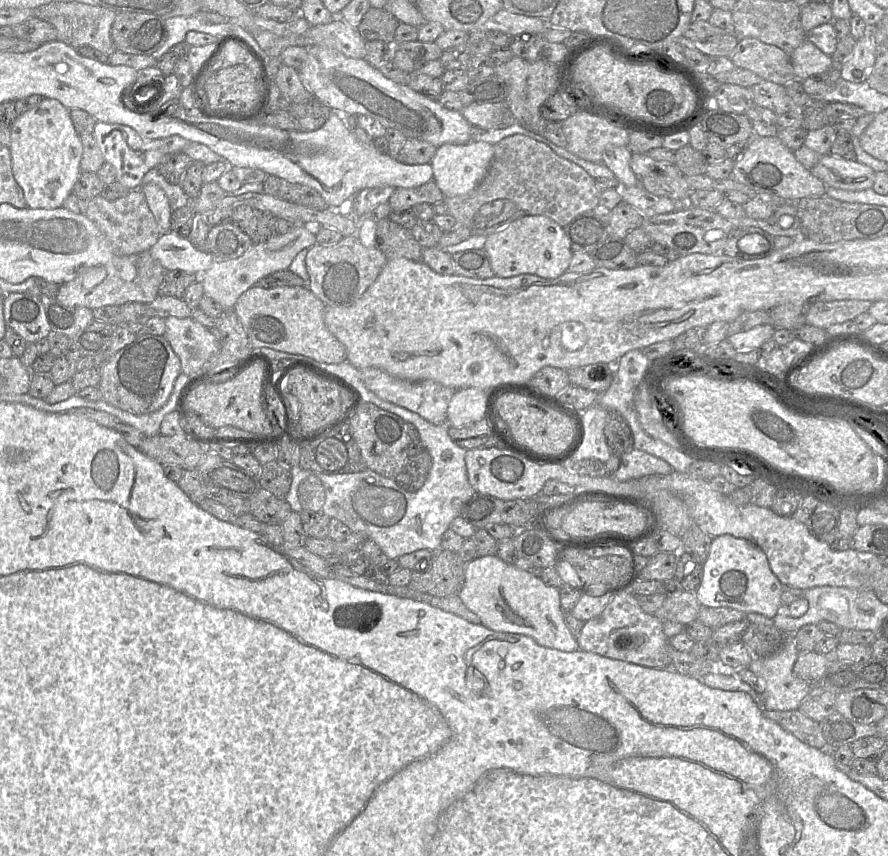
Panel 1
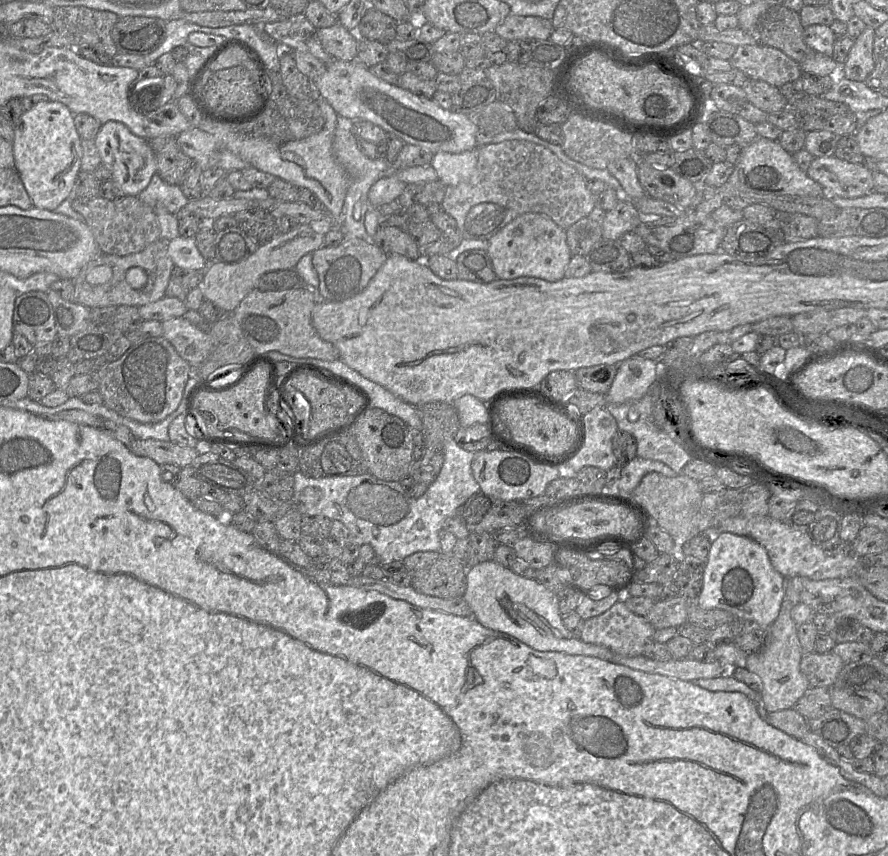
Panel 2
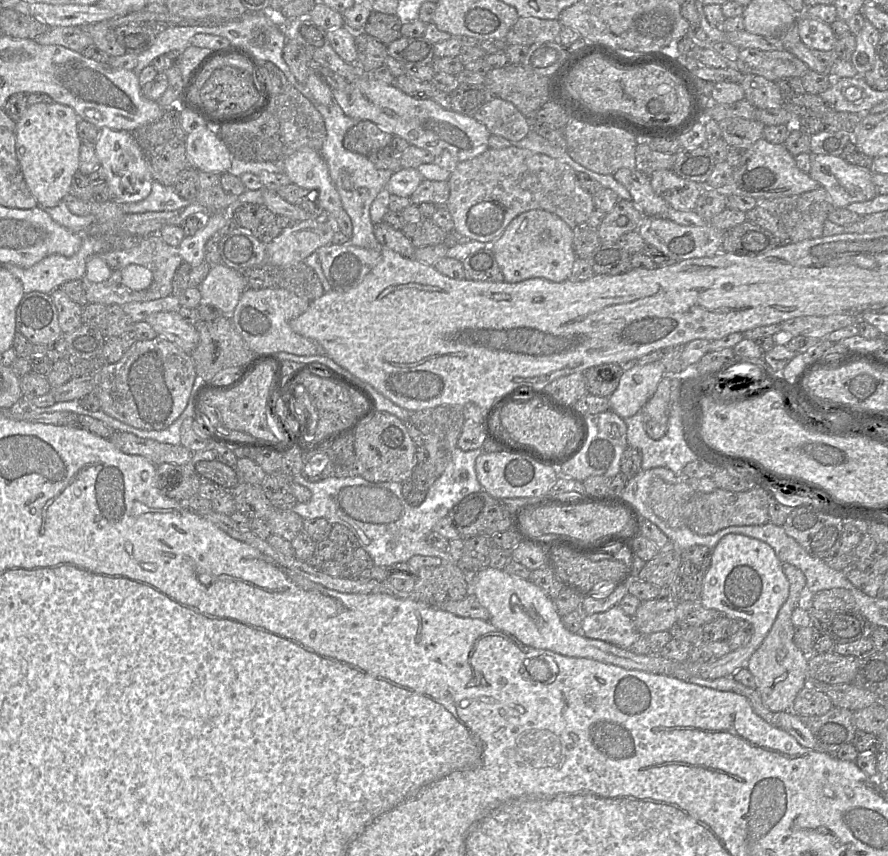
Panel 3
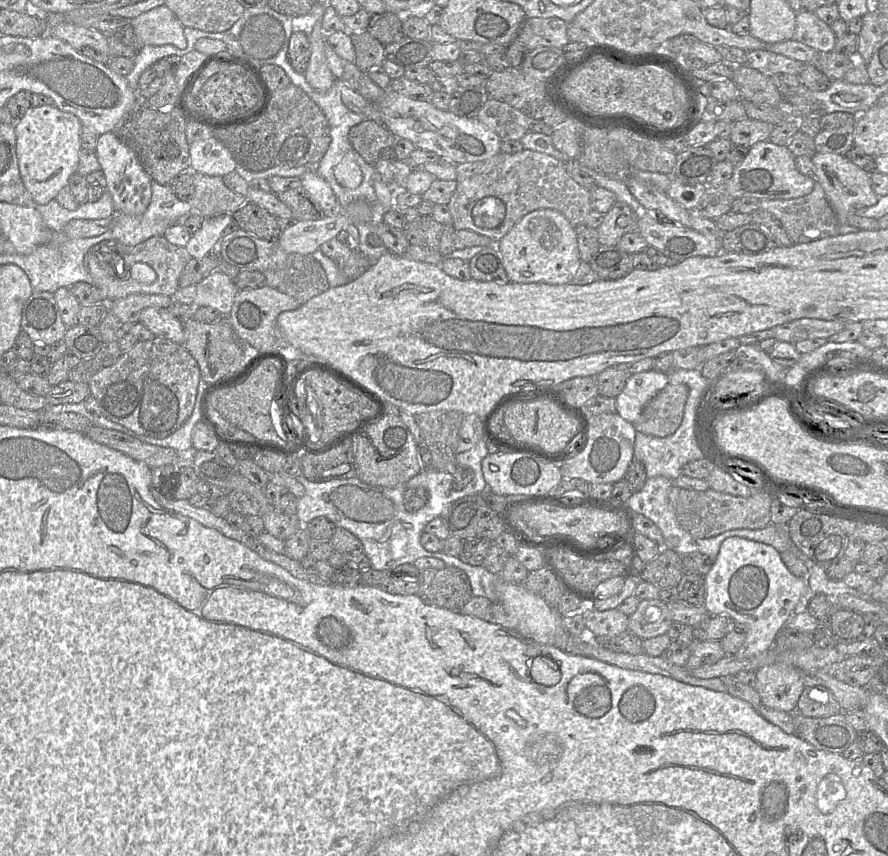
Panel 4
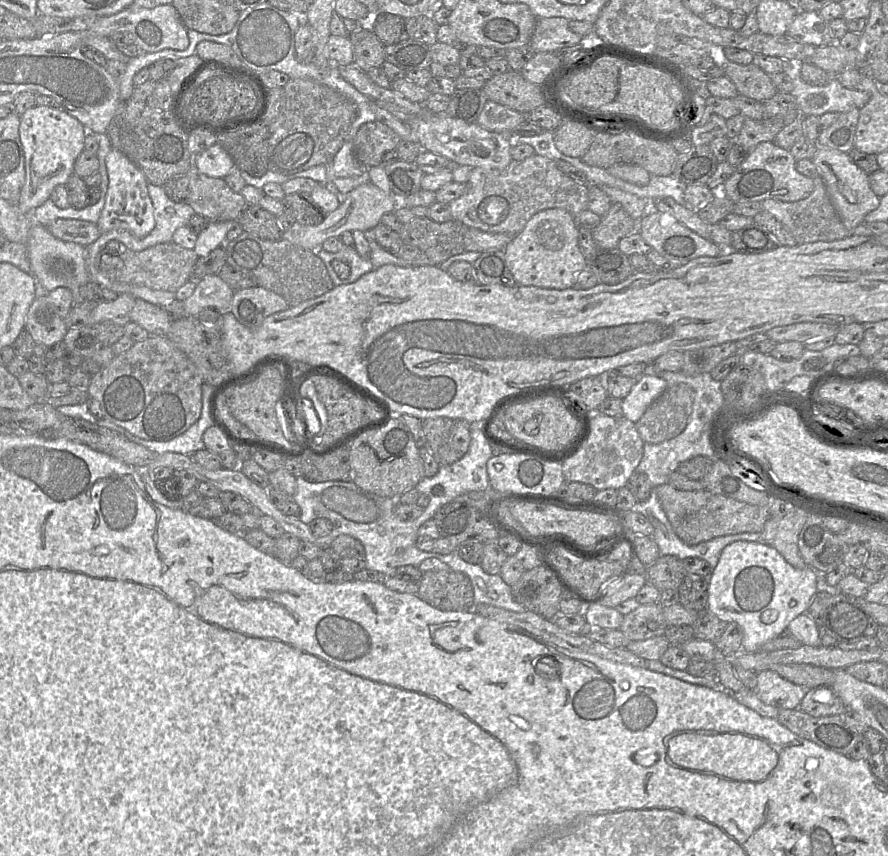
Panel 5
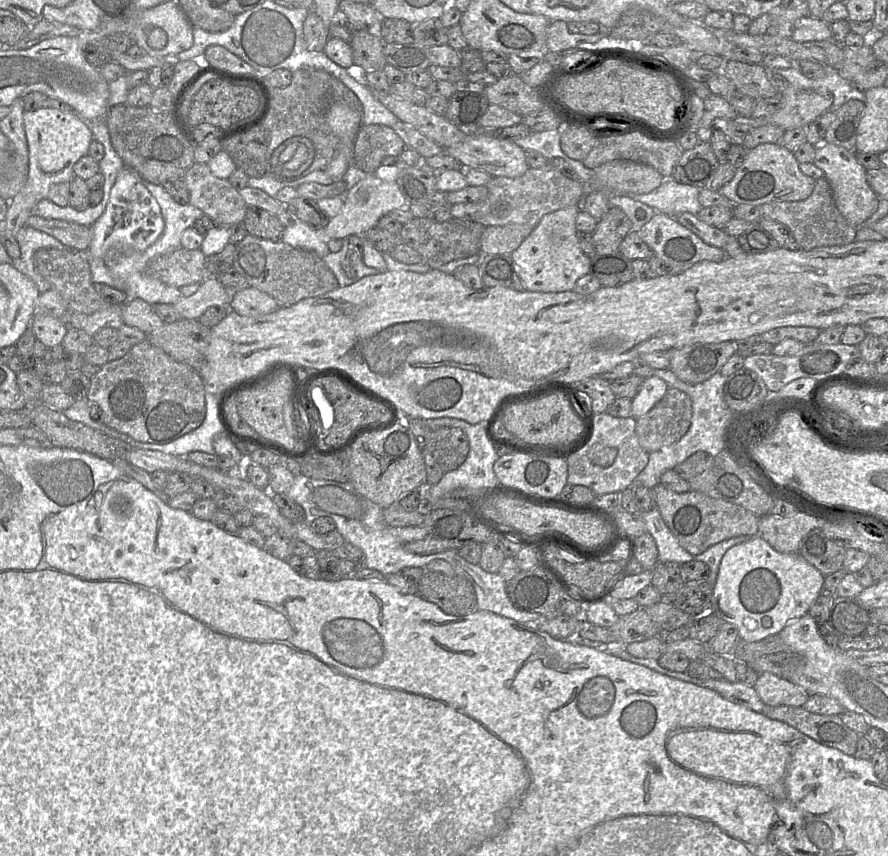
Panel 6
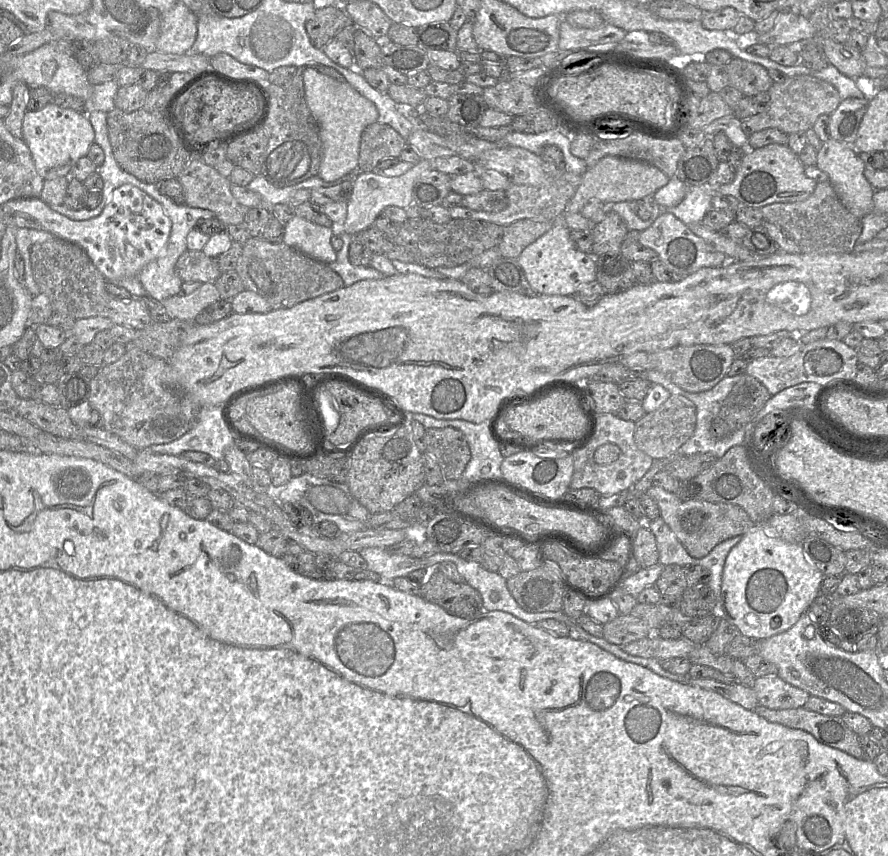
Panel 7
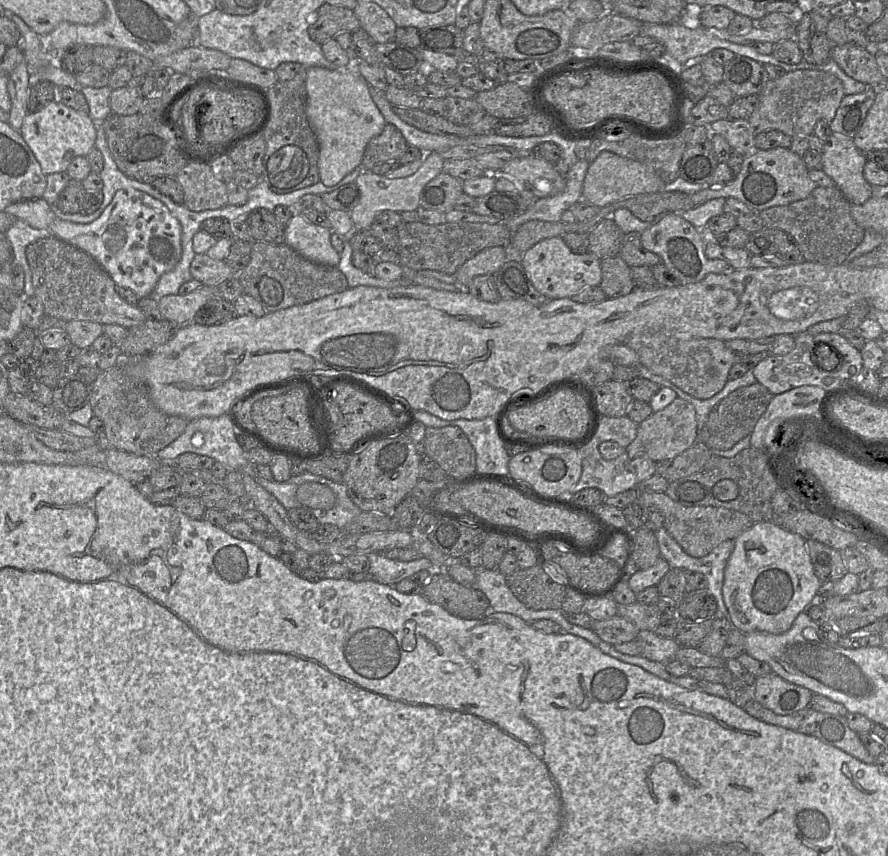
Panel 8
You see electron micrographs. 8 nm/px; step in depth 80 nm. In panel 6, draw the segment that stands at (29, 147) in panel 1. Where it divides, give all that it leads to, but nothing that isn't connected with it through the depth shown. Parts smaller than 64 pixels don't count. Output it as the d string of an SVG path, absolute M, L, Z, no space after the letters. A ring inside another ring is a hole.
M44 107L24 111L23 126L28 146L28 176L22 189L8 201L5 217L6 229L15 238L19 230L26 226L27 219L35 214L37 204L46 199L50 186L61 182L69 183L74 177L74 164L88 154L93 140L89 123L74 111Z

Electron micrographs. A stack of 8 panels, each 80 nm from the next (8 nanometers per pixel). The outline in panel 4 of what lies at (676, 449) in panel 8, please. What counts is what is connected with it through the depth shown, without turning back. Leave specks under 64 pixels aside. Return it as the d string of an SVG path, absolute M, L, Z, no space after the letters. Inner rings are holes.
M668 383L642 409L639 418L632 423L636 431L655 437L672 435L681 425L689 388L685 384Z

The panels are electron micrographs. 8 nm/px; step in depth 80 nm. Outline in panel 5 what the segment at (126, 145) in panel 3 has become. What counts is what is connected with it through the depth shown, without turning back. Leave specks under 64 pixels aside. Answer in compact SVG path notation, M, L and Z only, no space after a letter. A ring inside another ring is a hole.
M113 148L107 154L108 190L106 202L97 222L102 234L111 230L124 230L137 238L146 237L155 227L154 208L148 193L148 180L144 173L124 154Z

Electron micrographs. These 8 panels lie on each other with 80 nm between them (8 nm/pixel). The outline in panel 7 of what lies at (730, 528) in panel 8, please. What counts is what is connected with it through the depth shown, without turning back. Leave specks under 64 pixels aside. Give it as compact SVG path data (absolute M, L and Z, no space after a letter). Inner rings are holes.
M653 485L645 493L657 503L660 517L688 554L697 559L708 555L719 543L735 536L743 536L754 524L747 512L736 504L683 501L675 493Z

